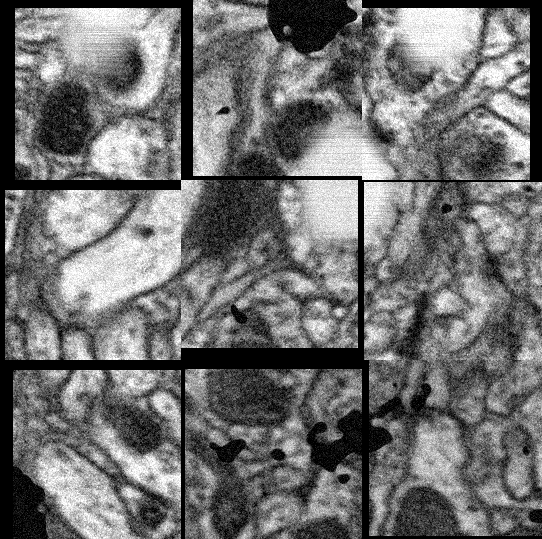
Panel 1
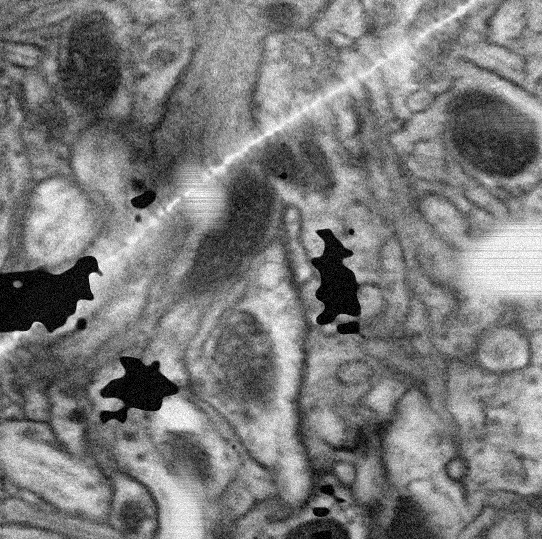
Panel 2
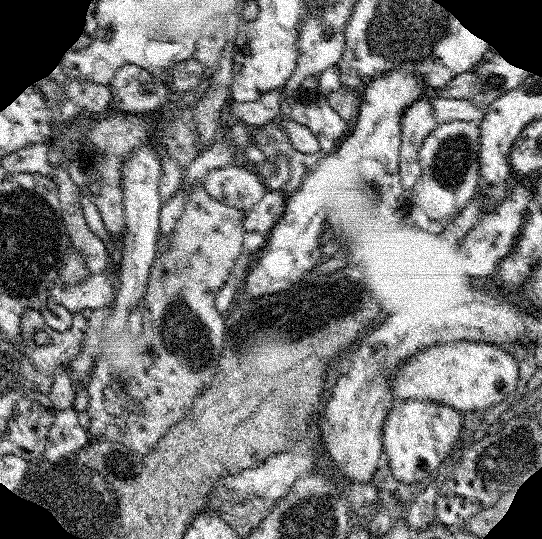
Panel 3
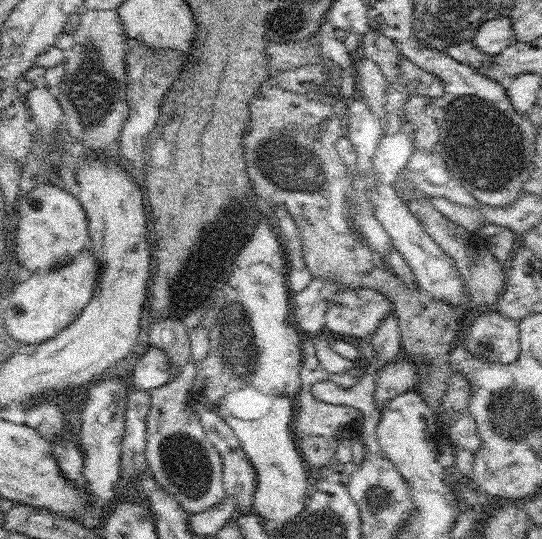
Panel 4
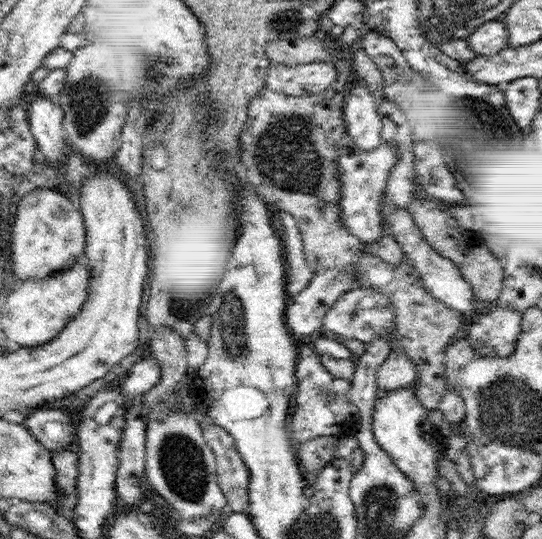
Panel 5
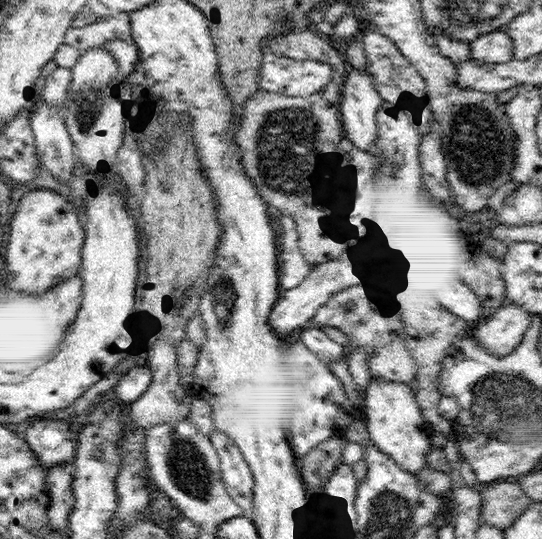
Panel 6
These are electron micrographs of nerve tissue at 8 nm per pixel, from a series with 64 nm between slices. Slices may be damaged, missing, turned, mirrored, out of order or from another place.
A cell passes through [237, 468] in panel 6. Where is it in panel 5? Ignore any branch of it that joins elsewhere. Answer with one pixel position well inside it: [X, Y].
[234, 479]

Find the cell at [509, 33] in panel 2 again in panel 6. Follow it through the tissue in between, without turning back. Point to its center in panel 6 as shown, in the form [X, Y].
[495, 47]

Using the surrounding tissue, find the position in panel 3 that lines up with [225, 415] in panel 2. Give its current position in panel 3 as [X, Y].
[397, 176]

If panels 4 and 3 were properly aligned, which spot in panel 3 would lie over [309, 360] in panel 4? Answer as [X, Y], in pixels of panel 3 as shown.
[301, 175]

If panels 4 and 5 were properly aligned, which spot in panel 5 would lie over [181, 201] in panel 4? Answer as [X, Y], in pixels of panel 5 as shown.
[181, 201]

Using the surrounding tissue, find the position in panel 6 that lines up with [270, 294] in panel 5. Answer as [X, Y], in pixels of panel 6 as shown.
[264, 289]

